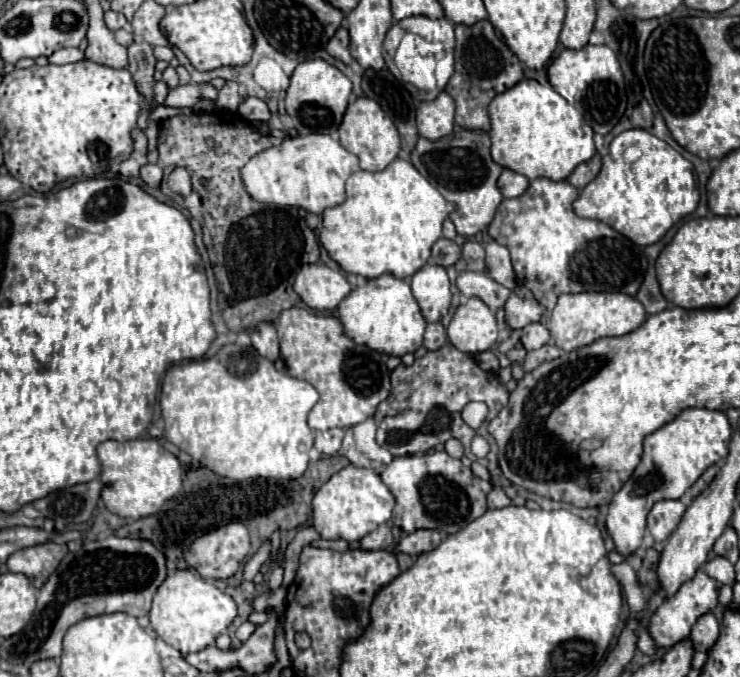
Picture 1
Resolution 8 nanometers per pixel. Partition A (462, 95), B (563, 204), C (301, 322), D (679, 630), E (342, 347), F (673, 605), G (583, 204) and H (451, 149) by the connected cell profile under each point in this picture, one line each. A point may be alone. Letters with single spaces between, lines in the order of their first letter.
A
B
C E
D F
G
H

